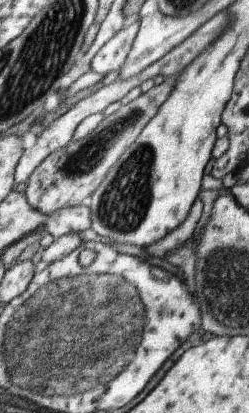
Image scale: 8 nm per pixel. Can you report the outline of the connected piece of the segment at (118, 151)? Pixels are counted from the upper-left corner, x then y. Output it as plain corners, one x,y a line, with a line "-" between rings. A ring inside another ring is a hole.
177,75
165,78
160,85
153,86
146,93
142,92
131,103
121,106
116,112
104,117
96,129
84,139
70,140
70,143
64,145
62,149
47,155
27,179
28,186
23,193
28,203
36,211
50,215
64,207
76,207
76,205
88,202
110,168
120,159
122,153
133,145
140,131
158,113
158,109
174,89
176,81
178,81

